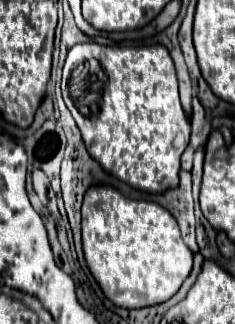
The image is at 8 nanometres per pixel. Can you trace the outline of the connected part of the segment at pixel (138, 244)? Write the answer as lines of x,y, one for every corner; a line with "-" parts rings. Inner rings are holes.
92,186
88,188
82,204
82,244
84,244
84,256
86,264
100,284
102,292
108,296
108,300
122,308
142,308
142,306
154,306
170,296
174,296
182,282
188,278
192,270
192,252
184,244
180,236
178,222
174,216
162,208
156,202
146,200
132,200
124,196
120,190
112,186

